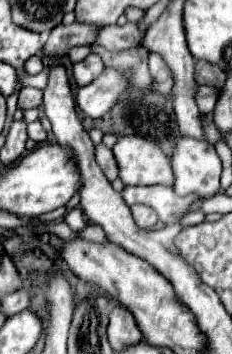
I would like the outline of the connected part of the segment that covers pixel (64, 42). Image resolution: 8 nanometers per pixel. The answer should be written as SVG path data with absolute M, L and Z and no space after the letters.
M78 21L72 25L58 25L50 31L50 39L42 51L64 55L74 45L90 45L90 41L94 41L94 29L98 29L98 25L84 25Z

